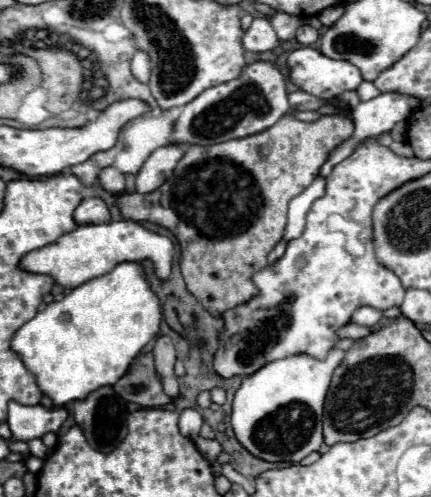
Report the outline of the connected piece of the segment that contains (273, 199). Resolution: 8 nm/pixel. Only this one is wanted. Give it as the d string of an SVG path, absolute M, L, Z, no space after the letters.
M334 100L328 102L336 108L334 114L324 114L314 122L300 122L292 114L284 114L274 126L264 132L228 140L210 146L188 146L186 154L178 162L174 176L168 178L156 192L118 194L116 204L124 220L154 222L168 228L180 242L180 268L188 290L196 296L204 310L214 318L222 316L228 308L246 304L258 296L252 276L268 266L268 254L282 240L286 228L288 202L298 196L318 176L320 166L328 154L342 144L354 132L354 122L346 116L346 108Z

